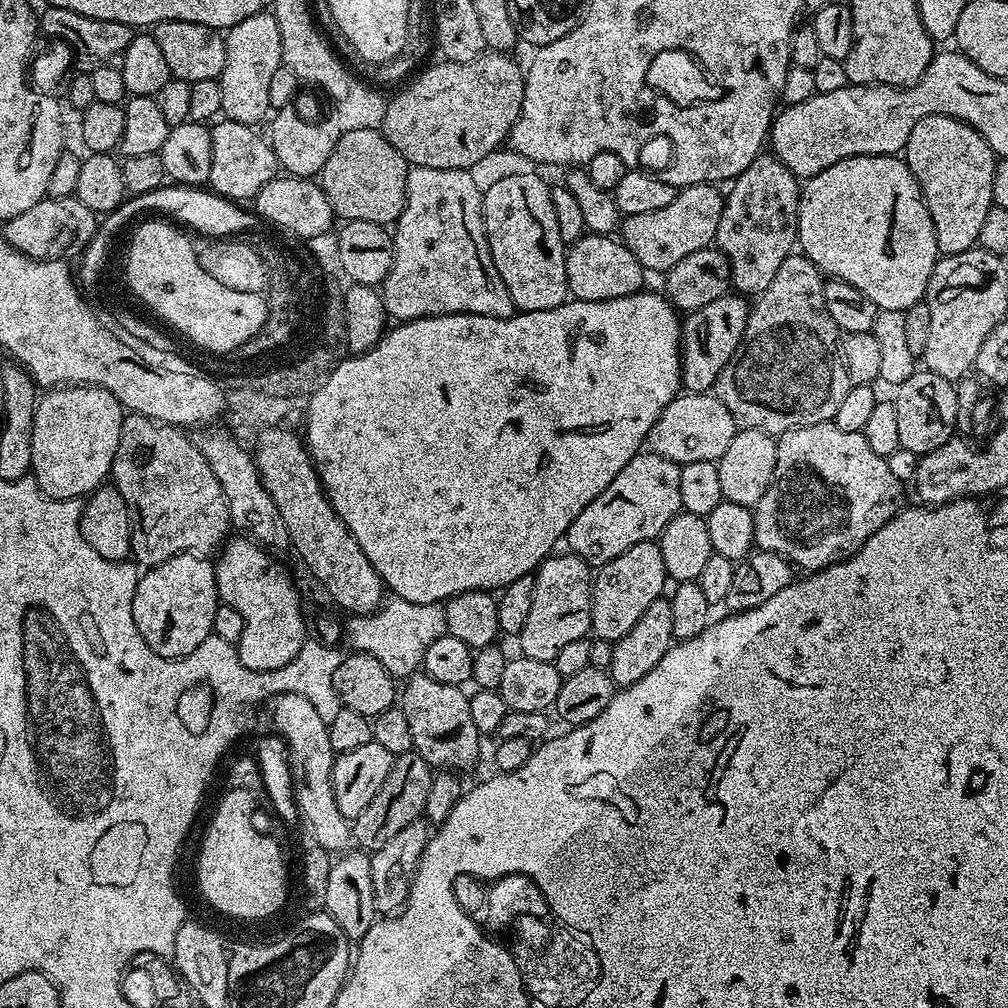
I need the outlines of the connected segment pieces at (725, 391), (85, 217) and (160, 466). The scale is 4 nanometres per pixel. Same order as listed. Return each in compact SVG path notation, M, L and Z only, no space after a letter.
M793 254L786 258L786 262L782 262L782 266L778 266L778 274L774 274L774 282L770 282L770 286L766 286L766 290L758 297L755 303L751 305L748 314L746 334L742 338L738 350L730 358L728 365L721 370L720 376L716 380L714 394L723 402L726 410L730 410L730 414L736 419L737 425L769 432L772 436L779 438L783 432L798 430L802 426L814 426L815 424L823 424L831 421L836 415L838 406L842 406L842 398L846 398L846 394L850 394L850 390L854 390L854 386L872 384L873 381L879 377L880 371L878 370L878 365L878 342L874 339L872 333L863 332L862 334L850 334L846 330L842 330L838 326L838 322L834 322L834 318L830 318L830 310L826 310L824 280L822 279L820 269L815 268L815 266L808 261L807 256L803 254Z
M49 194L44 199L34 202L34 206L30 206L30 210L22 210L22 214L3 221L2 235L6 238L6 242L10 242L10 246L14 246L14 250L18 250L30 258L35 260L64 260L69 258L68 256L76 258L83 253L90 238L94 238L97 223L97 213L92 212L90 206L83 204L74 194L68 194L68 196Z
M125 415L110 480L122 494L132 519L131 555L145 569L183 552L215 553L229 539L232 519L222 486L214 478L210 462L175 424Z

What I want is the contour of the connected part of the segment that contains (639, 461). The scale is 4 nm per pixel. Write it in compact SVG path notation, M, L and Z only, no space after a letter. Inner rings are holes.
M651 450L637 452L630 462L626 462L626 466L622 466L618 478L614 478L614 482L610 482L610 486L606 486L606 490L602 490L602 494L598 494L598 498L594 498L594 502L590 502L590 506L586 506L586 510L582 510L582 514L578 514L578 518L574 518L568 527L566 544L572 547L569 548L571 555L581 556L589 566L599 566L618 558L618 554L630 550L630 546L638 542L656 540L661 530L682 511L679 477L680 465L670 462L670 458L662 458Z

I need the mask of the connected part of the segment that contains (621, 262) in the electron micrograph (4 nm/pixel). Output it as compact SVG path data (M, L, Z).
M585 234L567 245L564 257L566 258L568 294L573 300L602 302L610 298L629 296L645 287L646 270L638 262L634 253L623 242L611 235Z

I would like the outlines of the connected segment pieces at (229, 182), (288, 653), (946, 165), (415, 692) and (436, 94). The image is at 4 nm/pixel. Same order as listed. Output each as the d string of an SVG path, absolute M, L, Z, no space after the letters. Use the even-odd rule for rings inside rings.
M227 118L211 125L212 149L210 150L210 178L208 184L212 191L235 202L251 201L278 175L276 155L271 143L250 124L234 122Z
M229 539L215 557L216 595L242 614L244 629L238 645L242 666L255 672L278 670L296 657L306 639L300 592L291 574L282 565L272 564L273 557L255 540L236 539L240 540Z
M927 116L910 130L902 159L914 174L930 210L940 253L953 256L977 247L982 221L994 206L992 183L998 157L990 145L969 124L953 116Z
M426 674L407 677L398 696L398 707L406 714L410 734L414 734L413 749L436 770L451 770L464 774L476 764L480 756L482 734L470 718L469 693L463 687L443 684ZM465 691L465 692L464 692Z
M485 50L481 56L474 58L470 62L462 62L459 64L453 60L444 60L443 62L439 62L440 64L430 65L421 76L418 76L419 74L413 75L400 89L405 88L402 89L396 97L391 97L391 99L387 101L385 116L382 121L382 131L386 139L390 142L390 146L394 146L394 150L398 150L402 154L402 158L408 160L409 165L418 168L433 168L434 170L475 169L475 164L482 163L503 140L505 143L505 141L509 139L512 128L516 124L516 119L519 118L520 111L522 110L522 102L524 101L524 77L526 72L521 65L519 68L510 57L511 55L503 52Z

